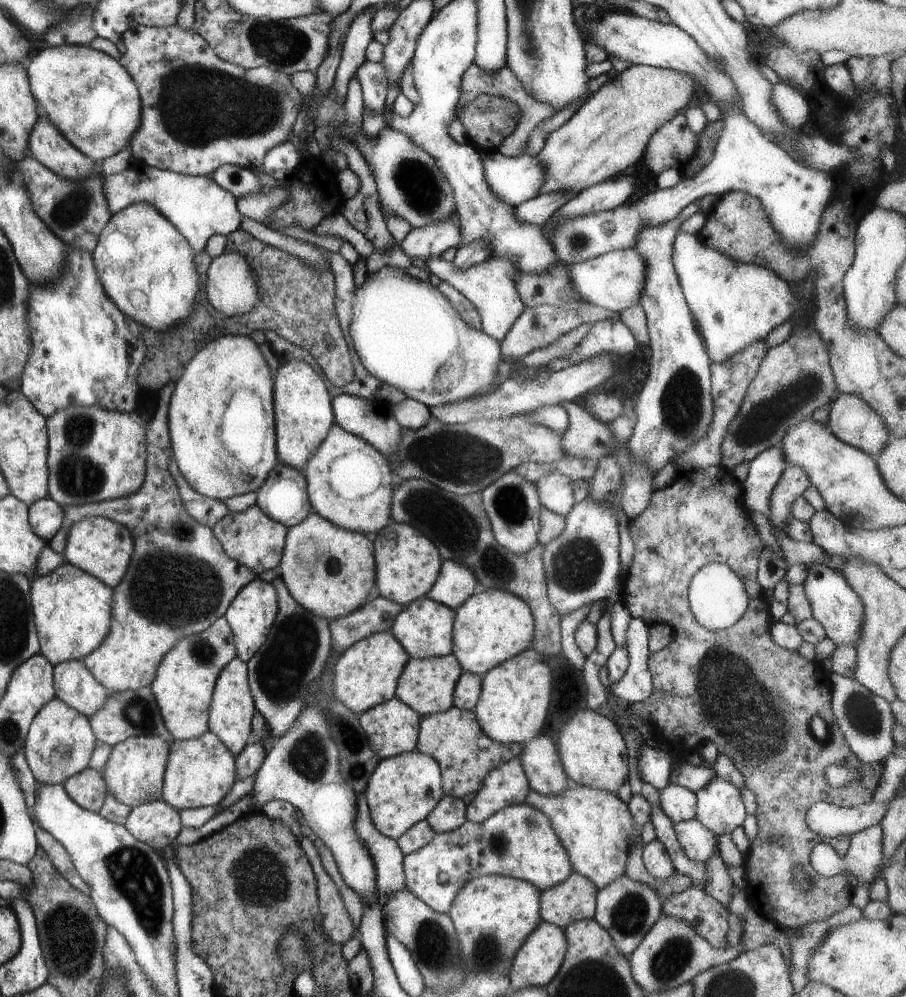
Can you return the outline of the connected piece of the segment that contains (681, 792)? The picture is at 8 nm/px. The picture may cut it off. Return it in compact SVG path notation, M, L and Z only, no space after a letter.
M668 783L660 791L660 806L674 823L696 818L696 792L679 784Z

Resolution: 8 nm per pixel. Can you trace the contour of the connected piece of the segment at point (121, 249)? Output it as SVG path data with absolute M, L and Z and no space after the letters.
M134 203L112 214L104 226L101 238L92 251L92 260L96 266L96 276L104 286L104 292L112 298L116 308L130 320L136 320L141 327L154 332L168 332L176 324L184 324L194 312L196 298L200 294L200 276L194 264L194 250L180 231L153 207L153 203Z

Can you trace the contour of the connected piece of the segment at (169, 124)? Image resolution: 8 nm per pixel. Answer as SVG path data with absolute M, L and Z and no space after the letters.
M135 25L121 36L126 50L118 62L132 76L142 101L142 116L130 140L132 159L149 167L183 175L209 176L222 164L261 169L266 154L286 142L303 104L301 94L289 82L289 75L266 67L246 70L218 58L209 44L193 29L172 26Z

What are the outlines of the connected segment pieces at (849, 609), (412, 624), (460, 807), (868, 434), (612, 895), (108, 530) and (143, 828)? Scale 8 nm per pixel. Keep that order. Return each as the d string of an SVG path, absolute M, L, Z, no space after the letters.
M808 564L810 574L802 582L804 594L808 596L808 602L812 606L813 617L822 624L827 637L836 644L846 644L846 646L856 646L856 640L860 640L860 628L864 620L864 604L860 596L850 588L848 581L843 574L838 574L836 570L824 566L824 564Z
M424 596L413 600L404 606L404 610L396 616L391 632L404 646L411 658L430 658L446 656L453 653L453 624L455 609Z
M443 795L436 808L427 816L435 833L445 833L460 828L467 821L467 806L461 798Z
M838 393L828 409L829 428L842 442L875 458L889 443L884 420L864 399Z
M624 875L610 882L602 890L597 890L597 910L594 919L602 928L608 930L620 954L630 958L644 935L650 932L653 924L656 924L663 914L662 905L663 900L660 900L660 896L650 886Z
M90 517L70 525L62 556L64 561L81 568L114 589L116 584L120 584L130 564L133 548L134 536L128 528L109 518Z
M161 798L148 804L131 808L124 828L139 841L156 850L175 845L176 836L182 830L180 813Z

